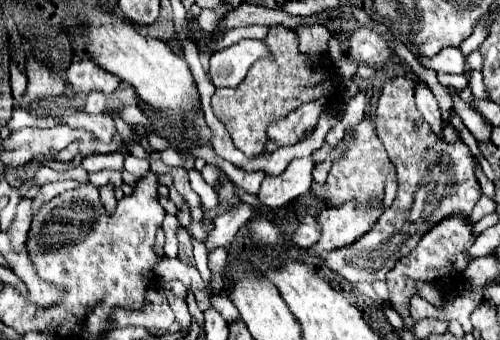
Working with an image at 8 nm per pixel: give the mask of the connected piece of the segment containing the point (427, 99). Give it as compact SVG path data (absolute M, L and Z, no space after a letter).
M414 80L414 100L416 100L416 108L420 110L424 120L432 126L432 130L436 130L436 134L442 136L442 130L440 130L442 128L442 114L440 114L438 102L426 82Z

